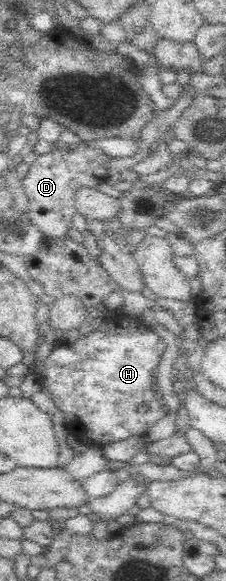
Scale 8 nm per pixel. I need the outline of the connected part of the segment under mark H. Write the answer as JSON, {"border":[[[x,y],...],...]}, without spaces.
{"border":[[[121,308],[103,310],[104,322],[87,337],[81,336],[75,343],[58,343],[43,363],[42,387],[49,391],[56,409],[61,411],[66,432],[91,445],[107,445],[116,441],[143,437],[159,420],[167,415],[168,408],[151,388],[156,367],[160,363],[166,344],[150,327],[129,327],[131,317],[121,315]]]}

